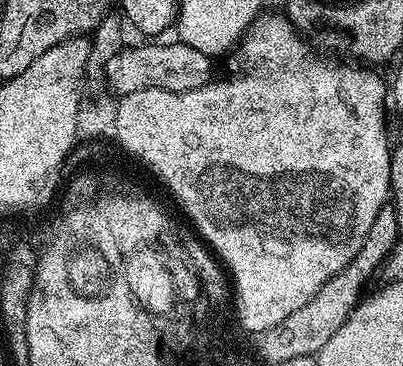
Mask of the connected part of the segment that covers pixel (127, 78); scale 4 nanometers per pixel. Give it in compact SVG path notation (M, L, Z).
M148 41L146 45L133 44L122 49L106 64L107 86L114 89L117 96L123 97L135 94L136 91L158 90L184 91L194 90L196 87L204 86L213 78L213 60L179 41L172 43L160 43L161 41Z

